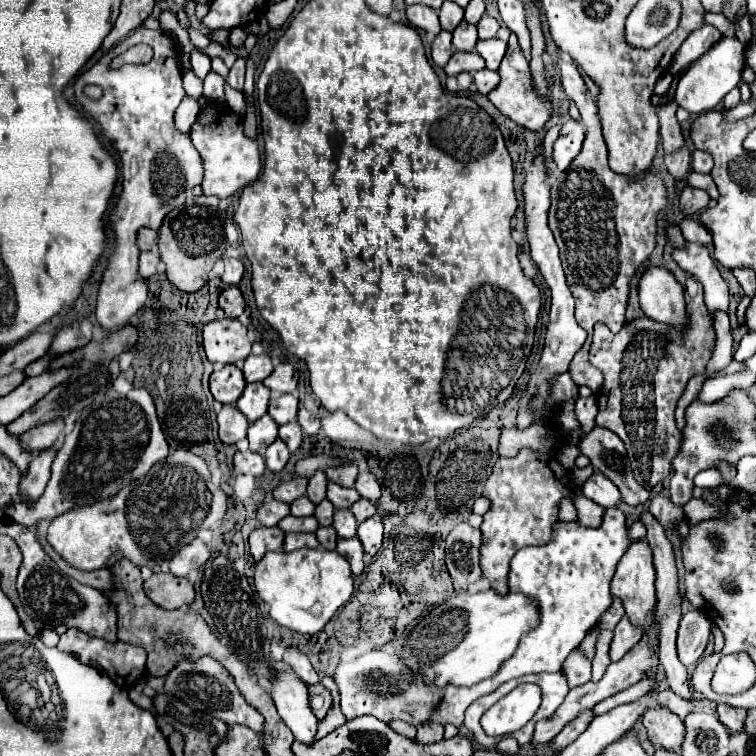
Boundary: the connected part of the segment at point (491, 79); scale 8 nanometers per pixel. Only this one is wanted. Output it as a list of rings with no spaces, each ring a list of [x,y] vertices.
[[[482,68],[474,74],[474,84],[480,94],[488,94],[490,90],[494,90],[494,86],[498,86],[498,82],[500,82],[498,72],[492,72],[488,68]]]

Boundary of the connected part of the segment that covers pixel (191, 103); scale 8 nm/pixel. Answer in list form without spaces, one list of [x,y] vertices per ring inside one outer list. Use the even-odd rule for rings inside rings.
[[[186,96],[186,98],[180,102],[180,106],[178,106],[178,110],[176,110],[176,116],[174,116],[178,130],[190,132],[190,126],[194,124],[194,120],[196,120],[196,116],[198,116],[198,112],[200,112],[198,100],[200,100],[200,96],[198,96],[198,98]]]

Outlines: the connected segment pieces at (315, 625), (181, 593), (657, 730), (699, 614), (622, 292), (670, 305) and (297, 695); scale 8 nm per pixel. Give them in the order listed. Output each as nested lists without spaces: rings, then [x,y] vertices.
[[[296,550],[296,552],[268,552],[254,572],[254,582],[260,598],[270,604],[270,616],[290,630],[300,634],[320,632],[328,620],[344,606],[354,592],[354,578],[350,564],[336,550]]]
[[[164,572],[152,574],[152,578],[144,582],[144,592],[156,606],[164,610],[178,610],[194,600],[194,586],[186,578]]]
[[[648,708],[642,714],[642,724],[648,732],[648,740],[670,752],[680,752],[680,744],[684,740],[684,724],[682,720],[670,712],[668,708]]]
[[[690,610],[682,616],[678,628],[678,658],[684,666],[698,662],[708,644],[710,628],[712,622],[702,610]]]
[[[560,52],[558,68],[566,94],[576,102],[582,122],[586,124],[586,140],[582,152],[572,160],[566,172],[556,172],[552,182],[552,206],[548,224],[560,248],[566,280],[576,298],[576,320],[588,332],[584,346],[570,362],[570,376],[578,386],[588,386],[598,392],[603,385],[603,374],[588,362],[590,332],[596,322],[604,322],[612,332],[620,332],[626,324],[626,304],[630,282],[636,270],[648,260],[656,246],[658,214],[668,204],[664,180],[646,172],[640,178],[612,172],[608,166],[608,148],[602,138],[596,100],[578,74],[574,60]]]
[[[648,268],[640,278],[638,296],[648,318],[670,326],[686,326],[684,288],[668,268]]]
[[[274,660],[272,668],[276,676],[272,686],[272,700],[278,708],[278,714],[292,730],[296,740],[304,744],[314,744],[318,732],[318,718],[310,710],[308,690],[304,682],[292,672],[292,668],[284,660]]]

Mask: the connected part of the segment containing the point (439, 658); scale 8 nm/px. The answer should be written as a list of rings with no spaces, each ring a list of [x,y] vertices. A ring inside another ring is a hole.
[[[492,588],[476,594],[462,592],[420,620],[406,638],[402,656],[410,668],[420,670],[436,686],[474,686],[500,670],[516,652],[520,638],[538,626],[538,620],[538,600],[522,592],[508,592],[506,596]]]

